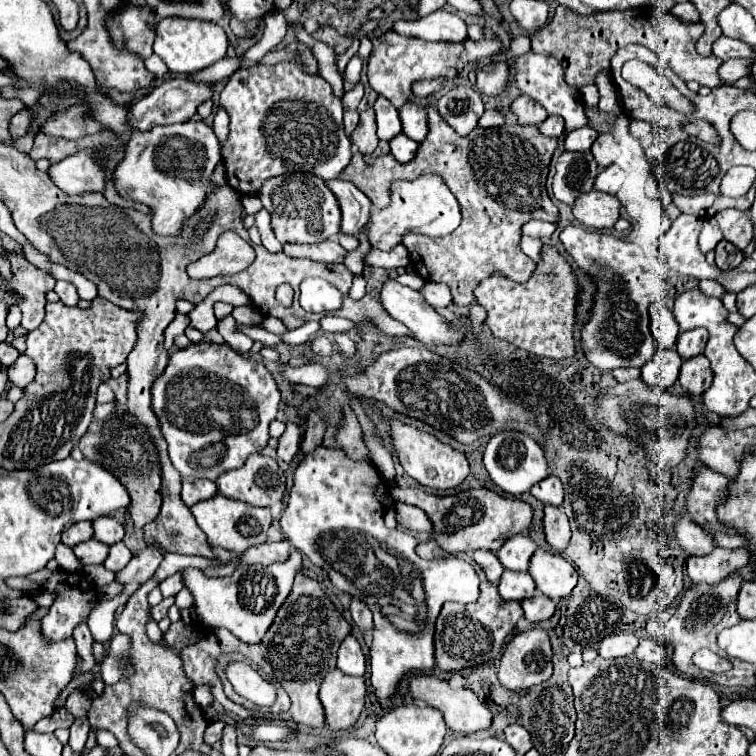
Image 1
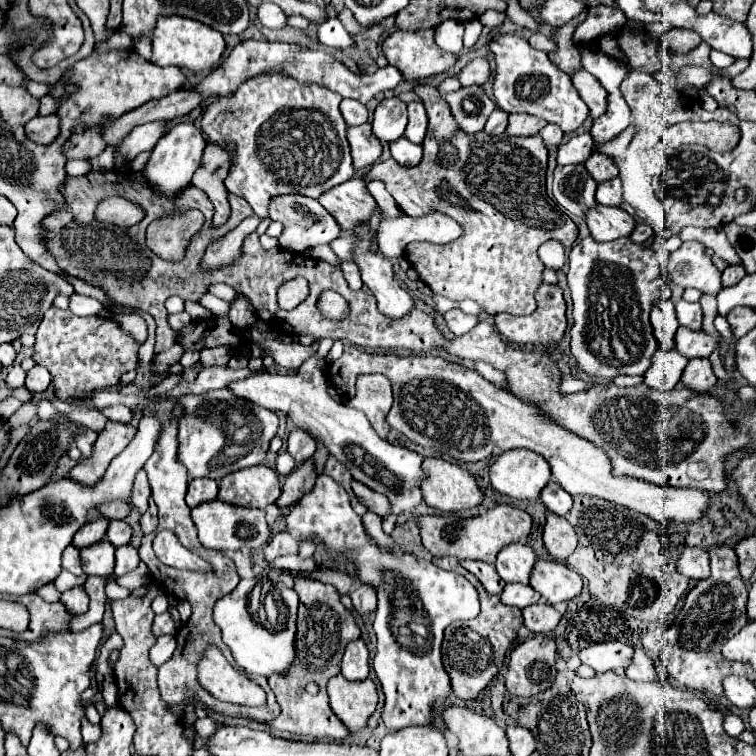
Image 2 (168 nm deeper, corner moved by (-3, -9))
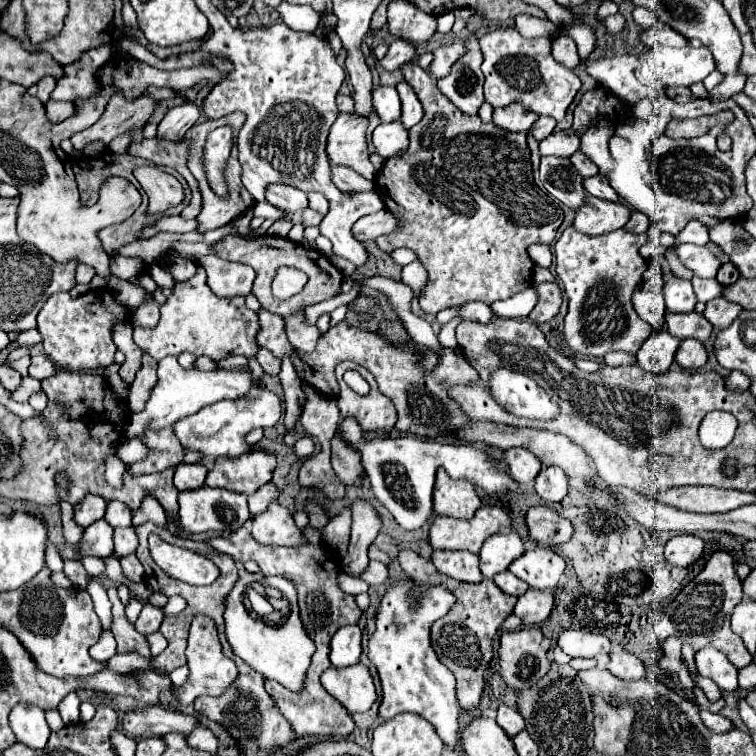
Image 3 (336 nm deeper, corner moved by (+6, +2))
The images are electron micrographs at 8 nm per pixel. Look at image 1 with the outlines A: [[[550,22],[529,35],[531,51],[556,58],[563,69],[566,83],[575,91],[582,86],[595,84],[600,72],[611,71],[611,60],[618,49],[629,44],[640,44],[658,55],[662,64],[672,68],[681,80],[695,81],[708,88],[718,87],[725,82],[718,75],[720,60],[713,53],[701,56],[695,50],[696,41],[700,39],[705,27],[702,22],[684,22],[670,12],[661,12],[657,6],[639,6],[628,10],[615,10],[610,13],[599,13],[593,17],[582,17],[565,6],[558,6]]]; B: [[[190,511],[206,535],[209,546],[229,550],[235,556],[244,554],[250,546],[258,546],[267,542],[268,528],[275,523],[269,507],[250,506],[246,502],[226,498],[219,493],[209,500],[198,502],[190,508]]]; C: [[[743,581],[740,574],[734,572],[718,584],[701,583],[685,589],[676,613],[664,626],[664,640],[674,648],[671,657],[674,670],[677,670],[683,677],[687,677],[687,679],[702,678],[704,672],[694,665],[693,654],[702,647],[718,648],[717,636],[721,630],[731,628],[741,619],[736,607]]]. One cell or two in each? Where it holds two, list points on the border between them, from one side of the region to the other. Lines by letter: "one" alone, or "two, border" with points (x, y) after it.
A: one
B: one
C: one

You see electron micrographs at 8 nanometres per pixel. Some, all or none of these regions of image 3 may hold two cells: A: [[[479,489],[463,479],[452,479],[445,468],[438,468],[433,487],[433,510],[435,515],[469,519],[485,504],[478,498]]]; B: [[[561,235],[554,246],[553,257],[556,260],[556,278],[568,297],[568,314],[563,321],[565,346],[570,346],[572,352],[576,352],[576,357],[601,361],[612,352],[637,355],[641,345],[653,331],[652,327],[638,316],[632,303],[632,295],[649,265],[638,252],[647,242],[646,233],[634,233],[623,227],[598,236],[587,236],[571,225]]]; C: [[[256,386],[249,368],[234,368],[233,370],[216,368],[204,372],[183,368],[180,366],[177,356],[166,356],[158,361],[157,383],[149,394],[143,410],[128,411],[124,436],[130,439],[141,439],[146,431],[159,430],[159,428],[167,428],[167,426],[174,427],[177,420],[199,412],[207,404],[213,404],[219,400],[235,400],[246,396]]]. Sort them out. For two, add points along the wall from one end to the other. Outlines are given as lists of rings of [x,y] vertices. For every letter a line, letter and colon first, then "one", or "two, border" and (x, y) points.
A: one
B: one
C: one

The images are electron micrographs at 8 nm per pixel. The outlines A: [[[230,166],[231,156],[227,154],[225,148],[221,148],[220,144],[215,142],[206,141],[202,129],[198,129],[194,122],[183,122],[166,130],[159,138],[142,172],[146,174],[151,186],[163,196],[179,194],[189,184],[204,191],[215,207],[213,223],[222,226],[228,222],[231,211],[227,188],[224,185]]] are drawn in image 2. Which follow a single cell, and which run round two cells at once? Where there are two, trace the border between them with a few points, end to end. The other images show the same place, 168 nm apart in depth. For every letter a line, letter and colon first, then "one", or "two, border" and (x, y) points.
A: two, border (206, 141), (199, 166), (190, 178), (191, 183)

